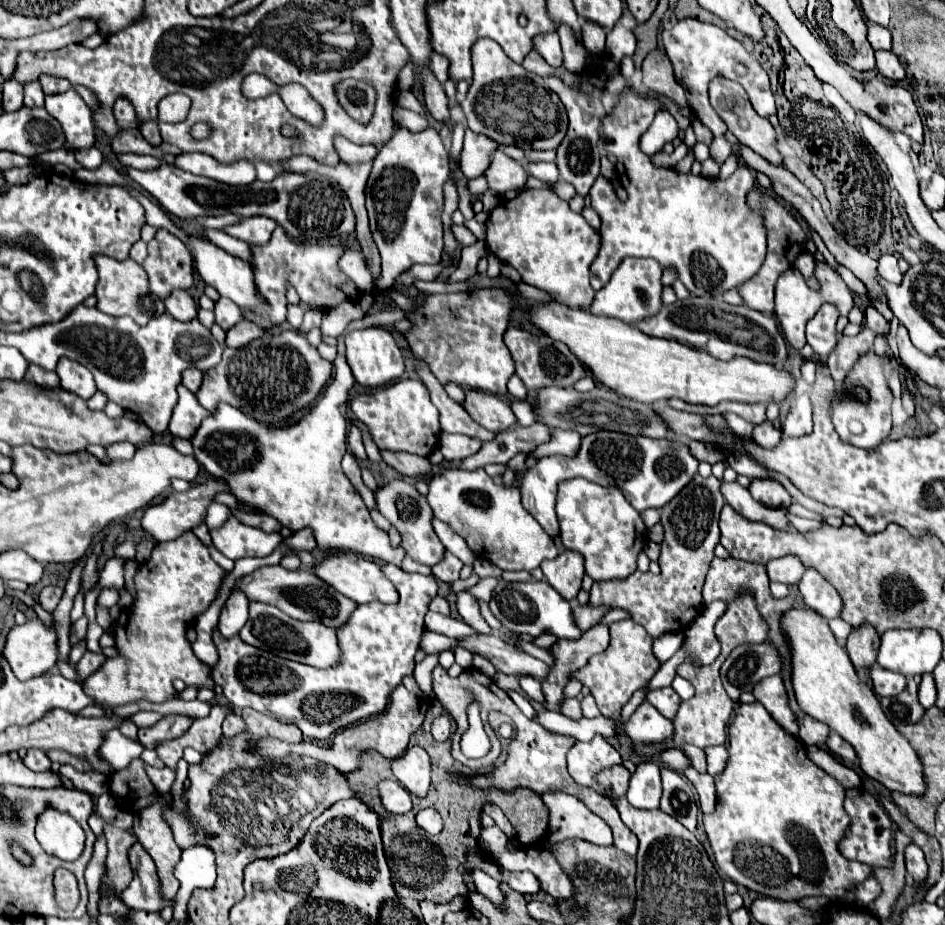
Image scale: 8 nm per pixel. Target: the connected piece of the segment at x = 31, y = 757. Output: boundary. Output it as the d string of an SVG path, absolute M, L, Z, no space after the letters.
M30 748L28 750L28 754L26 754L26 758L24 758L24 764L30 768L30 770L34 770L34 772L46 772L46 770L50 770L50 758L42 752L42 750L38 750L38 748Z

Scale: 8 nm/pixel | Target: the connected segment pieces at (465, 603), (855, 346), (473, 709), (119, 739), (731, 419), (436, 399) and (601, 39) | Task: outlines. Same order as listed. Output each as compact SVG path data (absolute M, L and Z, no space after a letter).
M458 592L456 594L456 608L458 608L458 614L464 618L464 622L470 624L476 632L480 632L480 634L490 634L492 632L492 628L480 616L478 600L470 592Z
M866 328L858 336L840 336L836 350L828 358L828 368L836 382L842 382L846 378L846 372L854 366L854 360L872 348L877 335Z
M472 698L472 702L468 704L466 708L468 712L468 722L470 722L470 728L464 732L462 736L462 752L468 756L468 758L482 758L488 754L490 750L490 742L488 742L488 736L482 728L482 720L480 720L480 706L478 706L478 700Z
M108 730L104 732L104 740L98 748L98 756L110 766L110 772L126 768L132 758L138 758L144 752L144 744L138 740L126 738L120 730Z
M727 413L724 415L728 426L737 434L741 436L746 436L746 438L750 438L752 436L754 426L741 417L733 414Z
M414 360L416 364L416 372L420 376L420 380L428 386L430 396L434 406L440 412L440 428L442 432L454 432L454 434L464 434L470 438L478 438L480 442L488 442L494 440L492 432L486 432L486 428L482 428L480 424L476 424L472 420L472 416L454 400L448 398L446 390L438 384L438 380L434 380L434 376L430 376L430 372L426 372L426 364Z
M585 20L582 26L583 42L585 47L595 54L602 55L605 52L607 30L589 20Z

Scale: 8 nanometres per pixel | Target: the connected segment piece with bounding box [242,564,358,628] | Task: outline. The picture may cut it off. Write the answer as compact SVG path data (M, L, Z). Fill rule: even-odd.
M280 564L278 566L262 566L248 574L242 580L242 590L246 592L248 600L262 600L266 604L274 604L282 612L286 612L290 618L296 620L312 620L322 622L330 628L340 628L346 624L350 614L356 610L356 602L342 596L334 588L330 588L324 580L318 580L318 576L310 570L286 570Z

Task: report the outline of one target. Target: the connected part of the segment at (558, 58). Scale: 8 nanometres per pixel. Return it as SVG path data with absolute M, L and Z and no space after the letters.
M550 34L550 36L538 36L536 40L536 50L542 54L542 58L558 68L562 66L564 58L562 58L562 50L560 50L560 40L558 40L558 34Z

